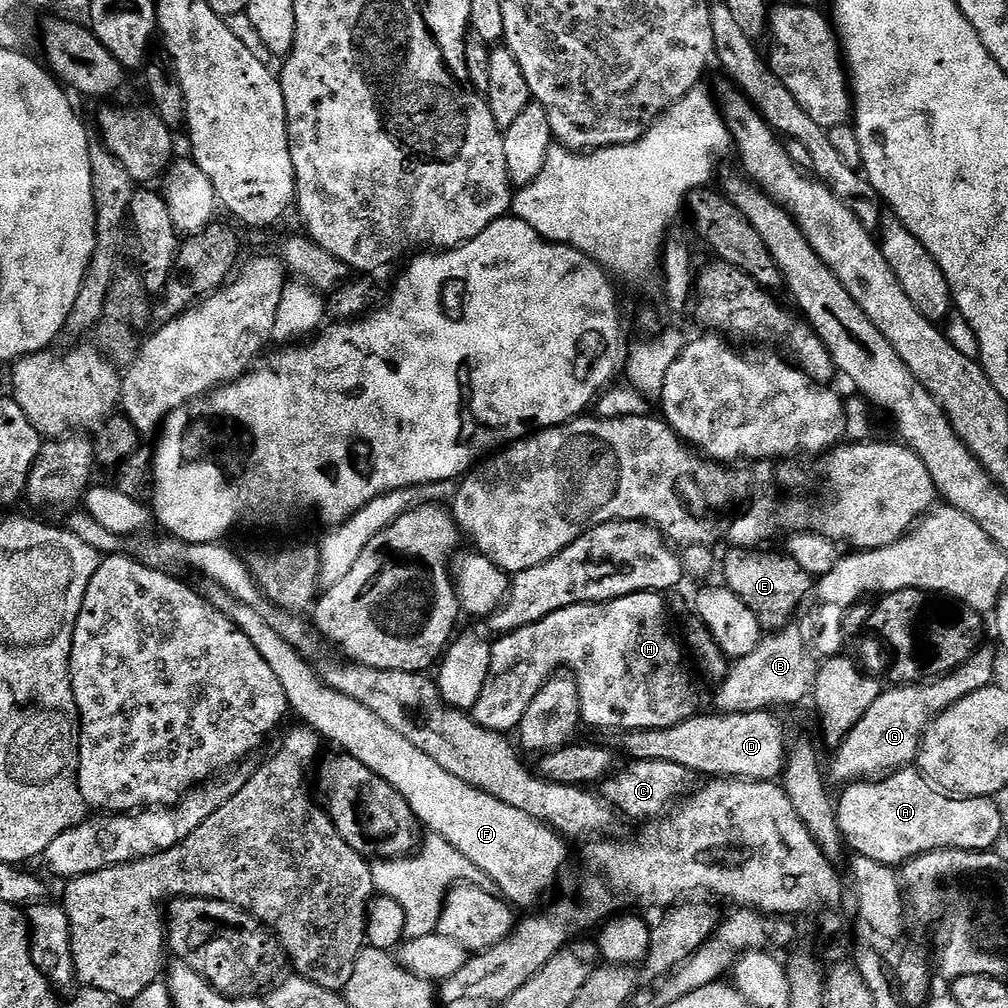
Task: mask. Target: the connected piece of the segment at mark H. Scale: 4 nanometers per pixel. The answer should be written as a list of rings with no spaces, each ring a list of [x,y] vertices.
[[[635,592],[634,594],[623,596],[622,598],[618,598],[617,600],[607,600],[605,604],[579,604],[578,606],[566,606],[562,610],[558,610],[554,614],[550,614],[546,618],[542,618],[538,622],[534,622],[530,626],[522,626],[521,628],[519,628],[518,630],[514,630],[513,632],[503,633],[503,635],[501,635],[499,639],[497,639],[500,641],[495,641],[495,643],[492,644],[490,674],[486,678],[486,686],[482,686],[481,697],[478,698],[477,704],[474,705],[474,707],[472,707],[470,711],[472,719],[478,722],[478,726],[482,726],[486,730],[494,730],[495,732],[502,732],[505,734],[511,733],[511,728],[512,731],[519,729],[520,723],[522,722],[522,714],[526,714],[526,706],[530,706],[530,702],[534,702],[534,698],[542,690],[542,686],[547,682],[547,680],[551,680],[552,677],[557,675],[557,673],[559,673],[561,670],[570,670],[571,675],[574,677],[576,685],[578,686],[578,692],[580,694],[580,718],[585,725],[589,724],[589,726],[592,728],[601,728],[601,730],[604,732],[616,732],[615,734],[623,734],[625,732],[633,732],[634,730],[658,730],[659,728],[669,728],[670,726],[678,726],[682,722],[686,722],[692,716],[697,715],[698,712],[698,708],[696,708],[696,684],[694,681],[692,681],[692,672],[690,669],[688,669],[687,662],[684,661],[685,649],[682,647],[682,644],[682,649],[680,649],[680,644],[678,641],[676,641],[675,634],[672,633],[672,624],[670,621],[668,621],[668,604],[664,600],[667,599],[665,599],[665,597],[658,592]]]

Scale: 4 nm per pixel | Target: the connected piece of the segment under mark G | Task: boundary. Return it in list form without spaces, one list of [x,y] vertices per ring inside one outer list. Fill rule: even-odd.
[[[981,646],[976,649],[976,653],[963,666],[954,672],[948,672],[945,676],[938,676],[918,684],[900,684],[895,686],[896,688],[885,687],[874,702],[874,706],[870,706],[870,710],[866,710],[866,714],[862,714],[858,726],[854,726],[854,730],[850,730],[847,738],[840,744],[839,748],[835,749],[833,756],[836,757],[832,760],[833,778],[840,783],[840,786],[847,786],[857,780],[883,778],[889,772],[909,767],[919,757],[920,741],[924,739],[925,730],[931,726],[936,717],[942,715],[947,708],[954,706],[962,698],[966,698],[970,694],[978,694],[978,690],[983,688],[993,687],[992,679],[994,678],[996,654],[997,649],[995,647]]]

